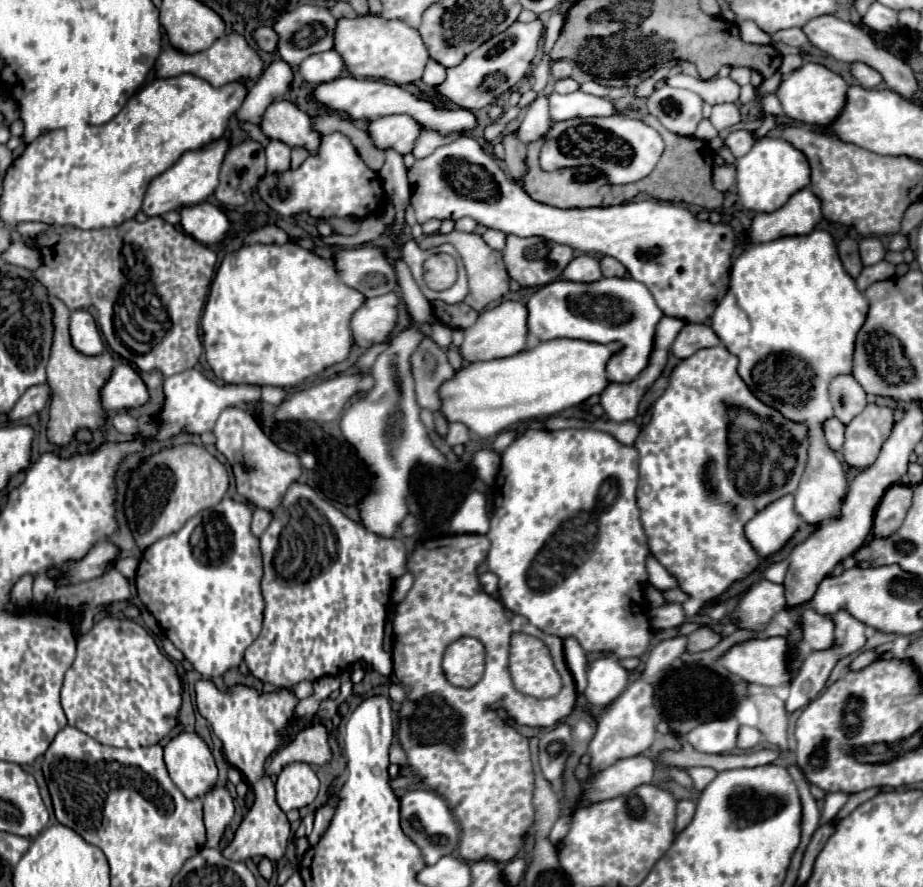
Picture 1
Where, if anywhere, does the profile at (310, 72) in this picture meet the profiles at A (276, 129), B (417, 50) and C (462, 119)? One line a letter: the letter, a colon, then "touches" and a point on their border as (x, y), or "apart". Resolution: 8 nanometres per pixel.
A: apart
B: touches (341, 58)
C: touches (330, 80)

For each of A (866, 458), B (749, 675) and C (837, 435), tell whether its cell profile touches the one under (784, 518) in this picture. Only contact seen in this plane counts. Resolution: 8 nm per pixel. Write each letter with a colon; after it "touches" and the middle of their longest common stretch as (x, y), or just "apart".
A: apart
B: apart
C: apart

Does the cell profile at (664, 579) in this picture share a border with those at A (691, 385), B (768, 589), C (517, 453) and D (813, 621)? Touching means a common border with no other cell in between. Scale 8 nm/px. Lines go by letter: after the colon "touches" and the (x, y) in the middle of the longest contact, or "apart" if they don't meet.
A: touches (665, 568)
B: apart
C: touches (646, 568)
D: apart

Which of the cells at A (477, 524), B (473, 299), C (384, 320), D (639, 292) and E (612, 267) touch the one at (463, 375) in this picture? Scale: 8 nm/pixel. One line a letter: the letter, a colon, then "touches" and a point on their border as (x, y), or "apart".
A: apart
B: apart
C: apart
D: touches (589, 341)
E: apart

